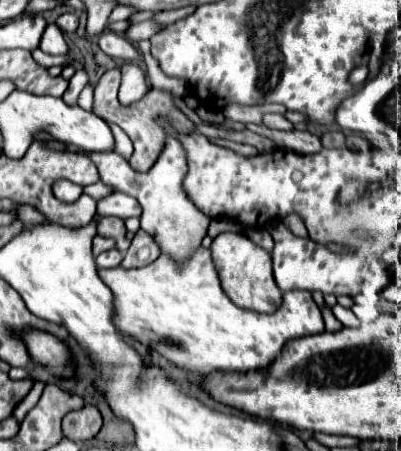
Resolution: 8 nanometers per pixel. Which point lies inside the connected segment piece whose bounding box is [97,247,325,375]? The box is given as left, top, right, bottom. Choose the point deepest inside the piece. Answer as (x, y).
(183, 314)

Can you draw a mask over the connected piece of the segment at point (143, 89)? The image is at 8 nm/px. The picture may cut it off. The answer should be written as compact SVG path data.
M125 63L121 67L121 89L119 89L119 101L123 105L131 105L139 101L147 93L147 77L143 69L137 63Z

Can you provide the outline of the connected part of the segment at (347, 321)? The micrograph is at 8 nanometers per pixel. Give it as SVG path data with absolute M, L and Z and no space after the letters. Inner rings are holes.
M335 305L333 307L333 313L335 317L345 325L345 327L359 327L359 319L355 317L355 313L351 309L345 309L341 305Z

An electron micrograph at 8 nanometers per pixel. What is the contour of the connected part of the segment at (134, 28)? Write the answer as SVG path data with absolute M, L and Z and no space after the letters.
M143 21L139 25L131 25L127 31L125 31L125 37L131 41L131 43L137 43L141 39L151 39L151 35L155 35L159 31L159 27L153 23L153 21Z

